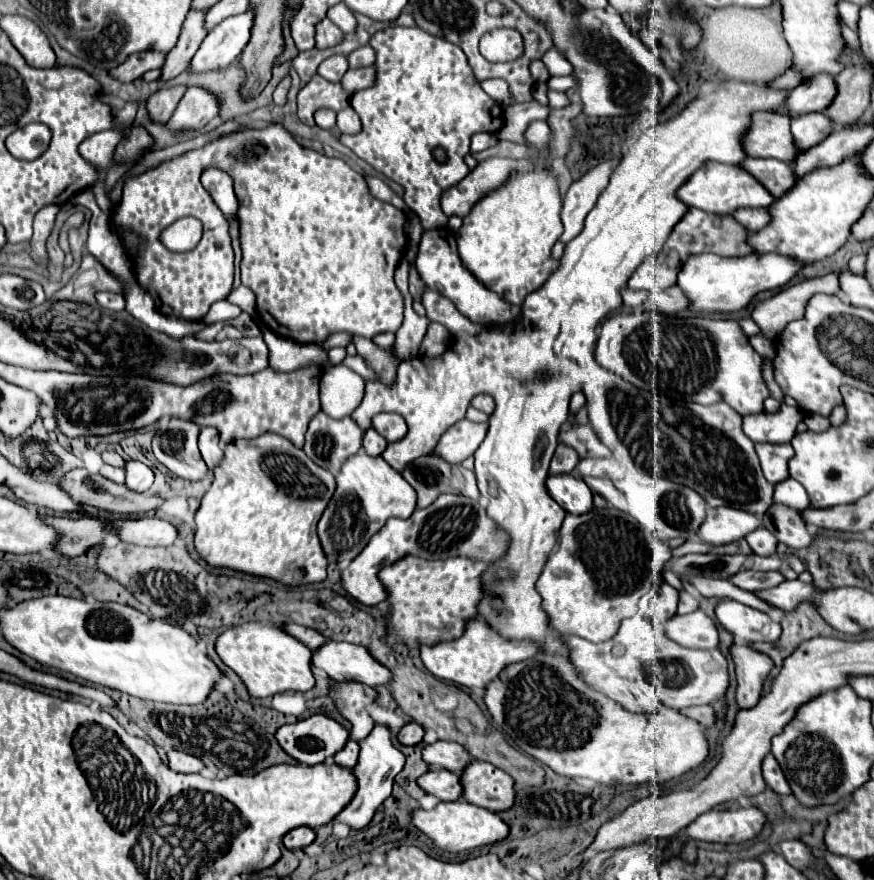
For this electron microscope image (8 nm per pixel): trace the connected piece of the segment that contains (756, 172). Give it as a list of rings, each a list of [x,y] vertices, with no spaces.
[[[745,158],[745,164],[737,166],[757,178],[775,198],[781,198],[797,180],[791,164],[773,158]]]

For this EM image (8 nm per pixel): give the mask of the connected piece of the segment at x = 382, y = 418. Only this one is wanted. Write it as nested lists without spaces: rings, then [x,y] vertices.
[[[377,414],[373,416],[373,428],[387,438],[387,442],[395,442],[401,440],[407,434],[407,424],[403,420],[403,416],[399,414]]]

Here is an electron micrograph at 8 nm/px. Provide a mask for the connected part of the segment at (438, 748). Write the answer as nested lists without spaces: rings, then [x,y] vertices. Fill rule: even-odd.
[[[435,742],[423,748],[423,760],[429,766],[449,768],[451,772],[461,774],[473,760],[473,756],[457,742]]]

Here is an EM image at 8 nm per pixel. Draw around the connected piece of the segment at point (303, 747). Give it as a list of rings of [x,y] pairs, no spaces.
[[[313,714],[275,732],[281,748],[301,764],[319,764],[339,752],[349,732],[325,714]]]

